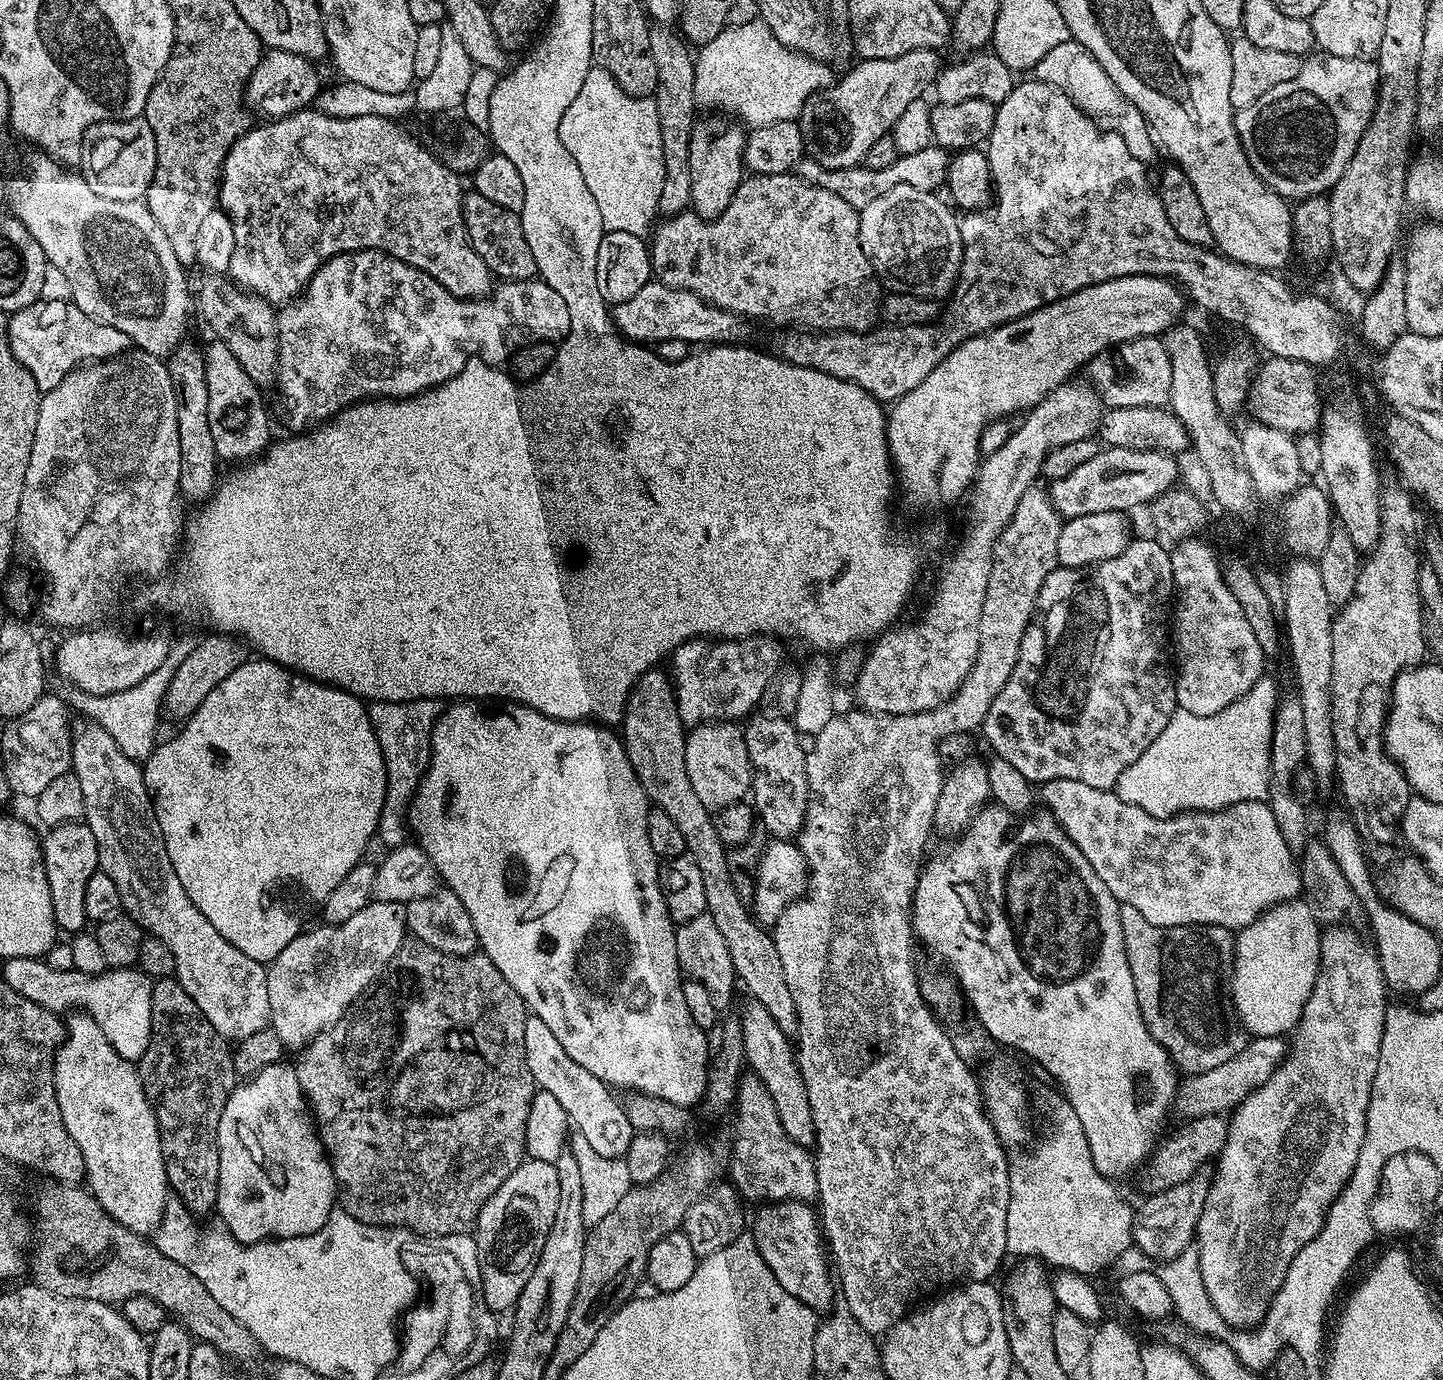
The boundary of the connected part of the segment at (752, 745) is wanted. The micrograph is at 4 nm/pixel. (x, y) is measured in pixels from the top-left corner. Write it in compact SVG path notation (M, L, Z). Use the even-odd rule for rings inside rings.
M764 710L761 716L756 715L749 715L743 725L746 754L750 754L752 767L750 800L759 823L769 837L791 841L799 837L808 805L806 748L800 745L801 733L789 717L768 710Z

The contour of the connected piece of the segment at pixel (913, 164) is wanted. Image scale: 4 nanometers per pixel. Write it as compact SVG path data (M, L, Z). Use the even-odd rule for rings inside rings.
M935 146L926 150L917 150L914 154L900 156L894 166L886 166L886 170L870 170L863 166L854 168L827 168L816 160L805 158L798 165L798 174L806 182L822 186L826 190L834 190L838 198L850 202L857 210L870 205L870 202L894 189L894 186L914 186L917 190L935 193L945 187L948 179L949 149Z

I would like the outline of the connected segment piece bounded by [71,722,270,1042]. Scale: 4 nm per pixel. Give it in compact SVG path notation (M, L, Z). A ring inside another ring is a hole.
M95 722L84 723L88 724L78 725L77 723L72 733L71 772L75 774L78 778L78 783L82 786L82 798L84 799L83 823L90 826L90 834L94 834L94 842L98 842L98 858L100 859L99 871L110 874L110 879L114 882L114 886L118 886L120 906L128 917L134 922L138 922L145 933L156 936L162 942L166 942L166 946L170 946L170 954L174 954L174 966L176 967L174 979L180 983L182 990L186 990L186 994L190 994L190 998L194 998L194 1002L198 1002L198 1010L202 1010L206 1022L210 1022L212 1029L214 1029L222 1039L229 1042L239 1042L246 1038L250 1038L250 1034L256 1034L258 1030L267 1028L270 1024L270 994L268 993L267 967L258 962L254 962L254 958L246 958L246 954L242 954L242 950L230 946L230 942L226 942L226 938L222 938L222 934L218 934L218 930L214 930L214 926L210 926L206 914L202 914L202 910L198 910L198 906L194 906L194 902L190 902L190 894L186 894L186 890L182 887L182 882L178 878L178 874L174 874L174 866L170 866L170 854L166 854L166 842L162 838L162 830L160 829L158 818L156 817L152 796L148 793L148 787L144 781L143 767L141 767L137 761L128 758L126 754L118 748L118 742L114 742L114 738L106 732L102 725Z

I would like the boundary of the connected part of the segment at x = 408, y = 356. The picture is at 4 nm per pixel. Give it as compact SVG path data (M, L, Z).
M367 248L361 252L343 252L327 260L325 264L321 264L314 274L314 278L310 278L302 295L283 305L276 312L276 329L278 330L278 362L276 363L274 388L275 391L280 391L280 404L288 411L289 418L300 427L297 429L304 430L309 426L331 420L336 413L352 404L359 404L361 400L418 396L420 393L427 392L428 389L436 388L442 382L454 378L464 369L468 360L477 359L493 366L500 366L511 361L513 354L522 346L543 340L559 342L570 330L570 310L566 306L565 300L545 280L539 278L510 280L501 283L491 293L490 298L461 298L450 294L450 290L446 290L446 286L442 286L433 276L418 270L413 264L402 262L388 252L376 252L373 248Z

